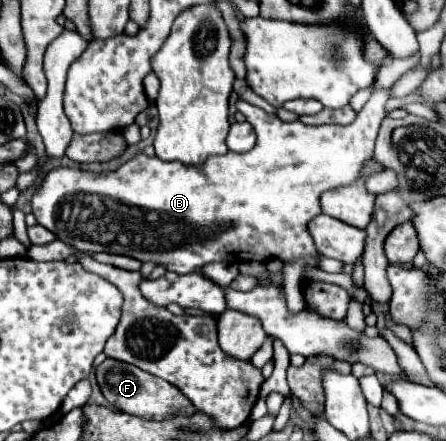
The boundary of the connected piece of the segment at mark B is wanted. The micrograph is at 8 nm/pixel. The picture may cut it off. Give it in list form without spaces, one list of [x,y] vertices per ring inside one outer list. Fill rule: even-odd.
[[[390,89],[374,91],[370,101],[362,107],[356,121],[350,125],[304,125],[302,121],[284,123],[276,115],[264,113],[260,107],[238,99],[236,109],[252,123],[258,139],[254,149],[246,153],[228,151],[226,155],[210,157],[204,165],[186,167],[178,161],[162,161],[138,153],[112,173],[92,175],[80,169],[60,167],[42,179],[42,185],[32,197],[32,213],[36,221],[58,235],[60,241],[76,247],[78,251],[92,253],[118,253],[138,261],[154,261],[166,265],[174,273],[192,273],[206,263],[264,263],[270,257],[286,261],[284,285],[286,305],[290,313],[304,309],[302,293],[296,293],[304,265],[316,265],[316,247],[306,231],[308,221],[322,213],[320,195],[328,189],[352,185],[364,169],[364,163],[372,159],[380,121],[384,119],[384,103],[390,99]]]

